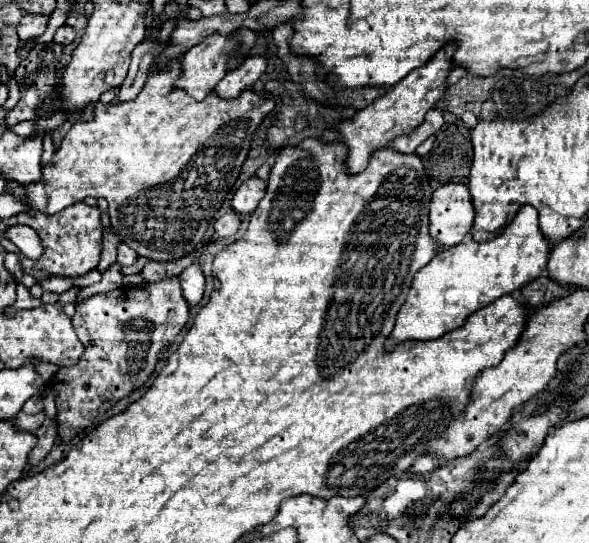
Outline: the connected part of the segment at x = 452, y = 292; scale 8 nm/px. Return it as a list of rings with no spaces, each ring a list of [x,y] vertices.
[[[522,206],[512,224],[506,226],[494,240],[466,240],[460,246],[440,250],[414,276],[408,298],[400,308],[396,326],[386,342],[386,350],[390,352],[404,340],[434,340],[448,330],[460,328],[476,310],[506,294],[518,292],[524,284],[538,278],[538,274],[546,268],[548,254],[550,244],[540,232],[538,212],[532,206]]]

